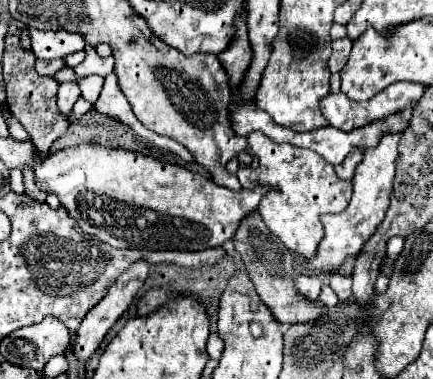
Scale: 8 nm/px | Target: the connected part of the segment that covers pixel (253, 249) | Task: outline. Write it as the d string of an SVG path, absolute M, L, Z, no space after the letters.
M257 211L249 213L245 219L241 219L241 225L237 227L237 233L233 237L235 249L241 255L241 261L247 269L249 279L253 281L261 301L273 311L273 315L281 323L307 323L323 313L327 313L327 307L321 307L319 301L309 303L307 299L299 297L295 291L293 281L293 255L291 251L265 227L261 215Z

